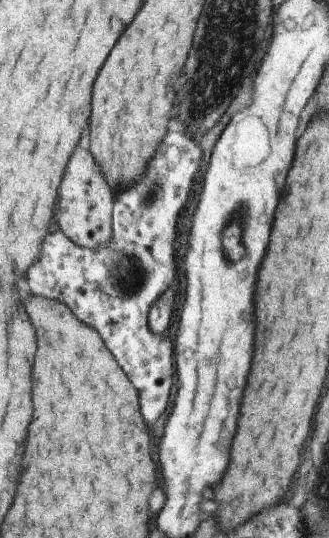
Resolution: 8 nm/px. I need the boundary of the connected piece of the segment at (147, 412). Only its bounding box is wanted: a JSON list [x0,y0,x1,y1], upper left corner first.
[27,132,201,424]

